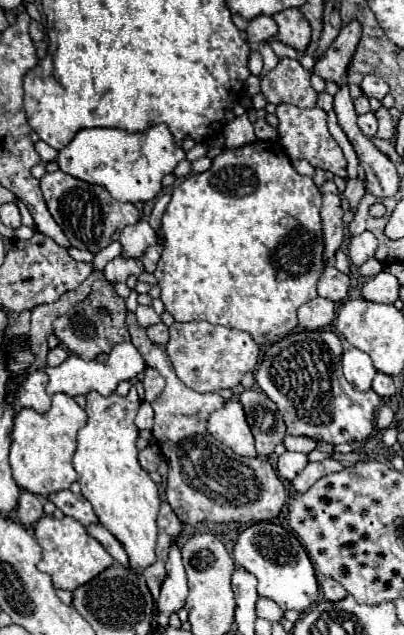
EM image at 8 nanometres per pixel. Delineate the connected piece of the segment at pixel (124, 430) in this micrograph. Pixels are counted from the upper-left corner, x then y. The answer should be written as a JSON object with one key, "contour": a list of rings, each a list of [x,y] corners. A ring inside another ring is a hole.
{"contour":[[[135,386],[127,396],[101,396],[97,392],[89,392],[85,406],[89,420],[87,426],[79,430],[79,446],[73,456],[73,468],[79,474],[77,482],[81,486],[81,494],[91,502],[99,524],[105,526],[121,542],[129,556],[129,566],[135,570],[145,570],[157,560],[155,522],[161,500],[155,482],[137,462],[135,440],[139,430],[133,424],[137,410],[139,396]]]}

